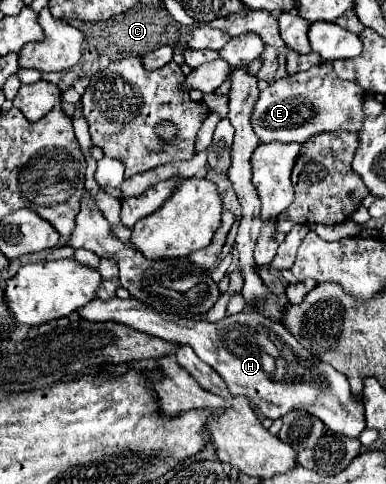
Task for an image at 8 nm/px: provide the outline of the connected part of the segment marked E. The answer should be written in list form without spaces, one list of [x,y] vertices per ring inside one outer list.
[[[330,63],[312,67],[302,73],[286,75],[284,79],[272,81],[258,97],[250,125],[260,143],[304,143],[316,133],[324,131],[360,131],[364,121],[362,111],[362,89],[354,81],[342,81]]]

